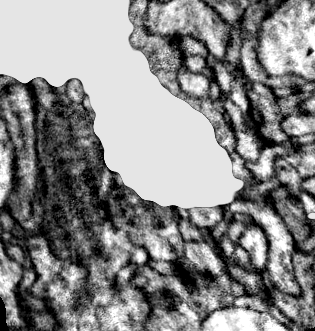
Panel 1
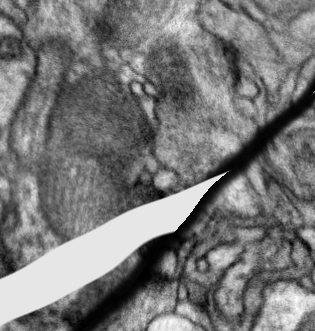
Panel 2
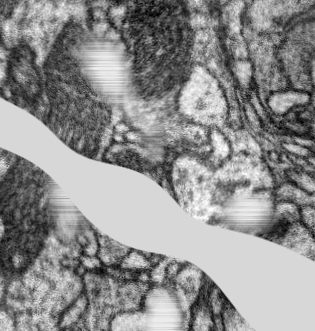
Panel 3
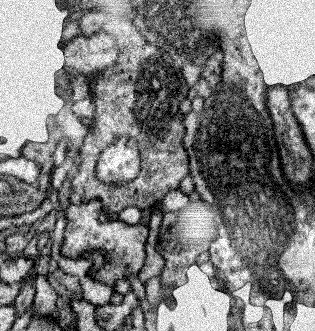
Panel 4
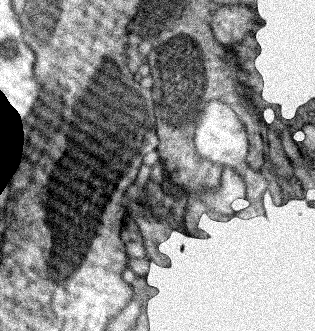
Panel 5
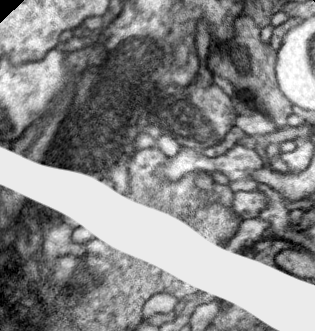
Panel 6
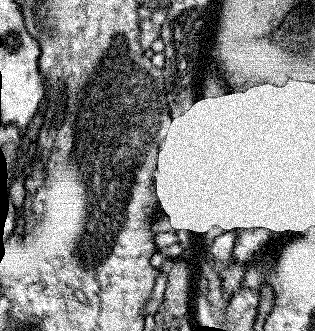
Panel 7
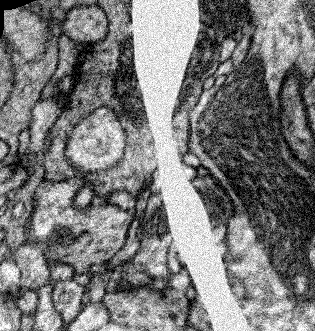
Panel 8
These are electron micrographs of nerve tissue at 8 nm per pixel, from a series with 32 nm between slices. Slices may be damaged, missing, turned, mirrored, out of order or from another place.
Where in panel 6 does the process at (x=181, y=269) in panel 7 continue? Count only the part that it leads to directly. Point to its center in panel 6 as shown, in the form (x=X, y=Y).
(x=248, y=64)

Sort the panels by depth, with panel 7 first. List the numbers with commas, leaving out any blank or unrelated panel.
7, 5, 3, 8, 4, 2, 1, 6

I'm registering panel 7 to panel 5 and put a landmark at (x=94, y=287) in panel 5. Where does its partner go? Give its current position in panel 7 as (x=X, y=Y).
(x=125, y=276)

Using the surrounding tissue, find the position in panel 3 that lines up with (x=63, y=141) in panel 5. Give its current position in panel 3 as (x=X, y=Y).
(x=47, y=99)

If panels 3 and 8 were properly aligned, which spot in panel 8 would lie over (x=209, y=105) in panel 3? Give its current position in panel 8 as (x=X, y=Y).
(x=90, y=152)

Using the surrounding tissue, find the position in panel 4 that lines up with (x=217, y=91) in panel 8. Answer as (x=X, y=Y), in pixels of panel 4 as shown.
(x=201, y=111)

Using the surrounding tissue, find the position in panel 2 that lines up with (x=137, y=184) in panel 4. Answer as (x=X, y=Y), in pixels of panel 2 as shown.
(x=207, y=165)

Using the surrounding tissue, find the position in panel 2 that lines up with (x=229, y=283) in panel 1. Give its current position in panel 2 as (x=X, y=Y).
(x=178, y=289)

